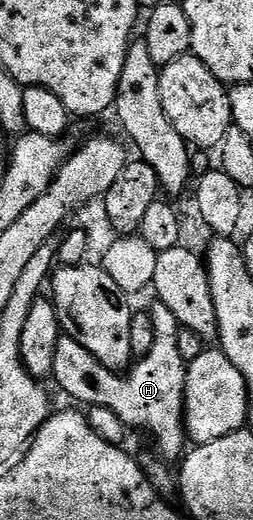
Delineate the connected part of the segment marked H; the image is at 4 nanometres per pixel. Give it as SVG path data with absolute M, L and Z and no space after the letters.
M153 302L148 312L154 325L156 338L154 347L144 357L139 358L121 376L117 370L102 367L82 343L61 336L54 355L52 377L60 384L60 389L68 397L81 401L84 407L108 407L118 415L118 419L129 430L141 429L156 440L155 452L165 462L183 458L186 453L186 434L184 431L184 388L188 366L178 352L178 331L174 315L165 304Z

